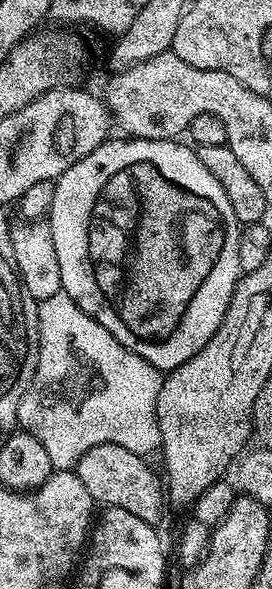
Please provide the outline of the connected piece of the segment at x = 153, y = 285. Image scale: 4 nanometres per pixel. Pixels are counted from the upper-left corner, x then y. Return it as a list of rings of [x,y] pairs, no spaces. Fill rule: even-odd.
[[[134,137],[121,140],[125,141],[106,141],[98,149],[91,151],[91,155],[79,159],[79,163],[71,166],[55,182],[54,199],[47,214],[47,231],[55,247],[55,259],[59,259],[61,288],[83,312],[107,327],[107,331],[111,331],[111,335],[115,335],[115,339],[123,343],[123,347],[135,351],[135,355],[139,355],[147,364],[155,366],[158,371],[178,369],[209,342],[215,331],[219,331],[227,315],[227,307],[237,289],[237,282],[243,276],[239,267],[239,235],[243,226],[231,207],[231,199],[227,199],[223,187],[219,187],[219,179],[215,179],[215,175],[211,175],[211,171],[207,171],[207,167],[199,163],[196,148],[188,144],[180,145],[180,140],[177,139],[148,141],[146,137]]]

